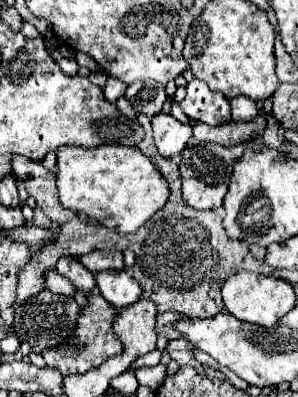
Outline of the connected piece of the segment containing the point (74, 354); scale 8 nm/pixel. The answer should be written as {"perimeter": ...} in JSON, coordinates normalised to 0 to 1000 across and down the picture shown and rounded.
{"perimeter":[[[295,741],[295,771],[282,771],[268,781],[262,826],[255,826],[242,856],[221,861],[221,866],[208,866],[208,872],[195,872],[195,877],[154,882],[141,892],[148,907],[154,907],[154,917],[168,927],[201,932],[215,947],[228,947],[228,942],[282,942],[302,927],[336,922],[362,902],[406,892],[409,866],[389,851],[389,841],[376,836],[376,806],[383,806],[383,796],[389,796],[389,776],[376,776],[336,741],[329,746]]]}

